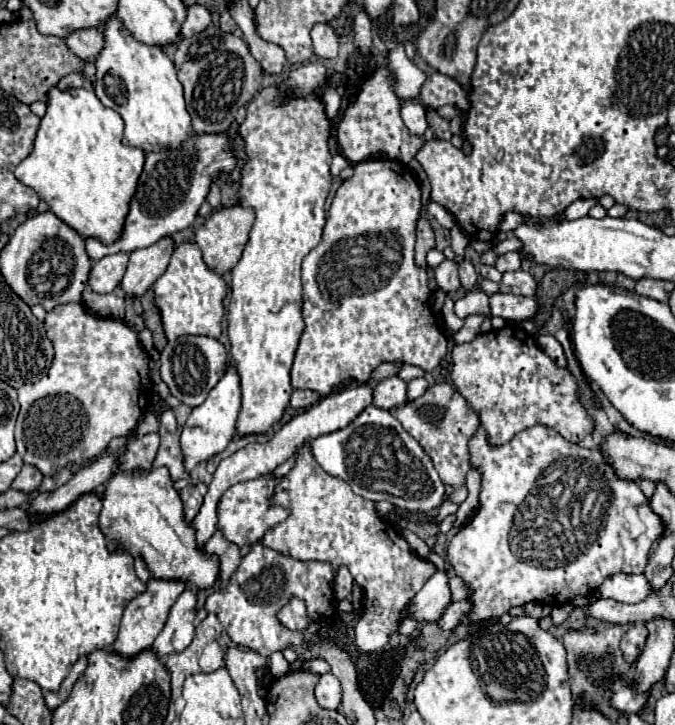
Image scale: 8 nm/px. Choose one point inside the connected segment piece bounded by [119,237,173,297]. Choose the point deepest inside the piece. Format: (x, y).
(145, 266)

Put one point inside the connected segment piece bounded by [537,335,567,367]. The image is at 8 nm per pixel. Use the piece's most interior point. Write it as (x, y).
(548, 343)

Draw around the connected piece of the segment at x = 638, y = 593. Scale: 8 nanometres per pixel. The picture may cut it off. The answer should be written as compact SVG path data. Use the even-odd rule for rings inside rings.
M625 573L607 577L599 589L601 597L609 597L621 603L639 603L647 599L651 593L653 587L645 575L625 575Z

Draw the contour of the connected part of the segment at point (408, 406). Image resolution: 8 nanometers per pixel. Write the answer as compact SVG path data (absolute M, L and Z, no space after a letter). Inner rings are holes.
M437 383L429 387L421 397L407 401L393 409L393 417L405 427L405 431L417 439L417 443L431 457L441 481L449 487L465 485L465 475L471 469L469 461L469 441L479 429L477 413L467 405L467 401L449 383Z

